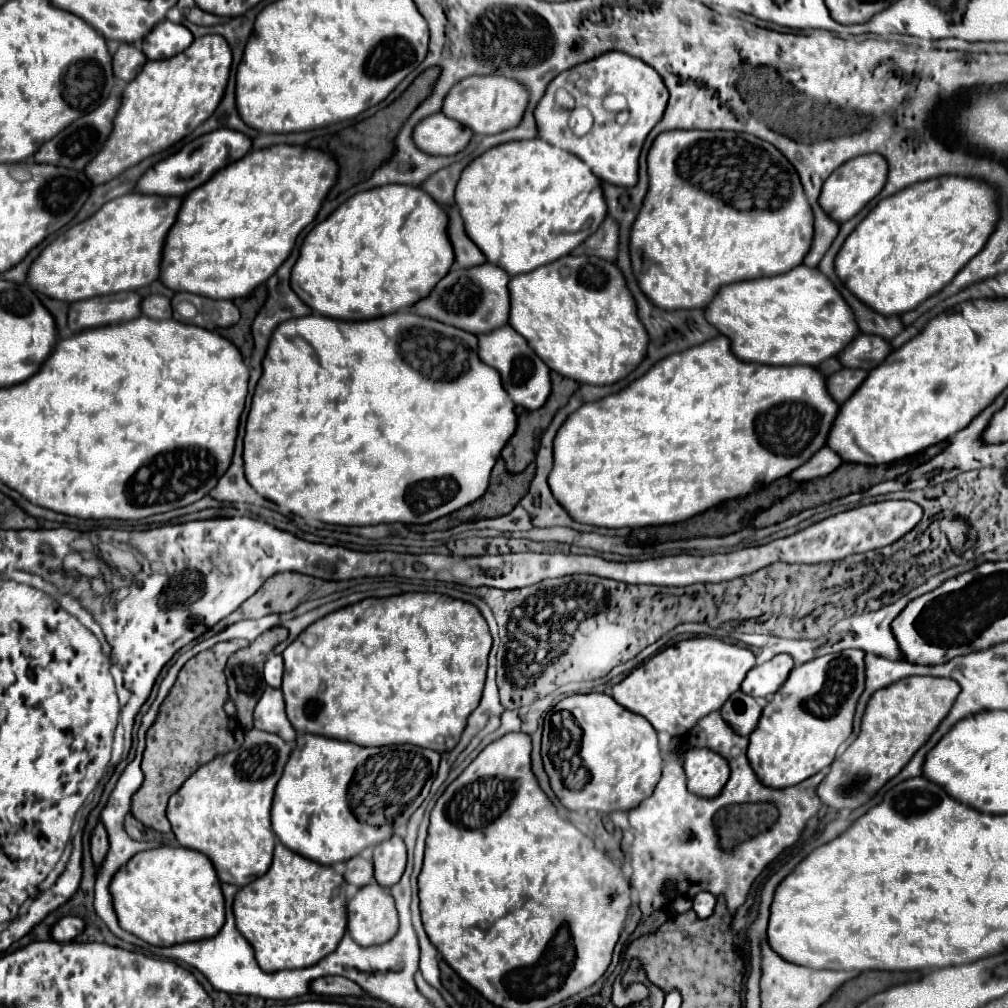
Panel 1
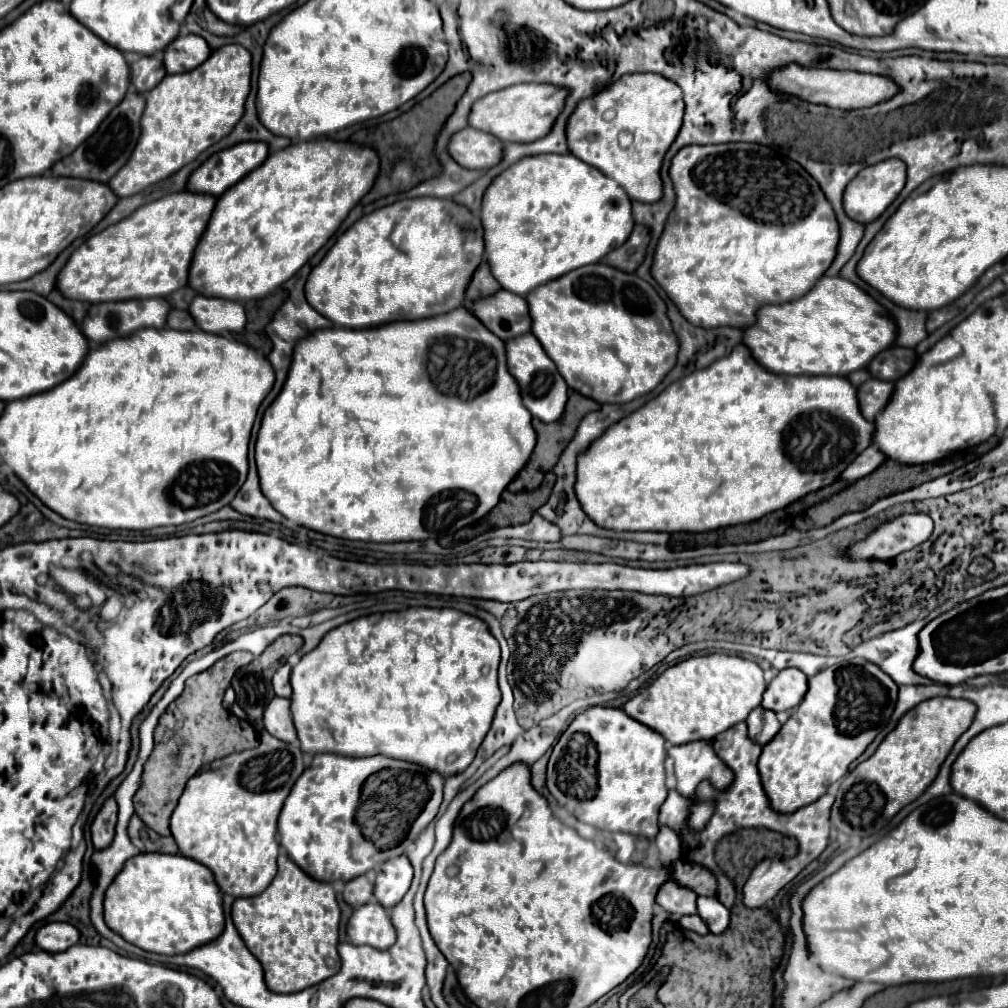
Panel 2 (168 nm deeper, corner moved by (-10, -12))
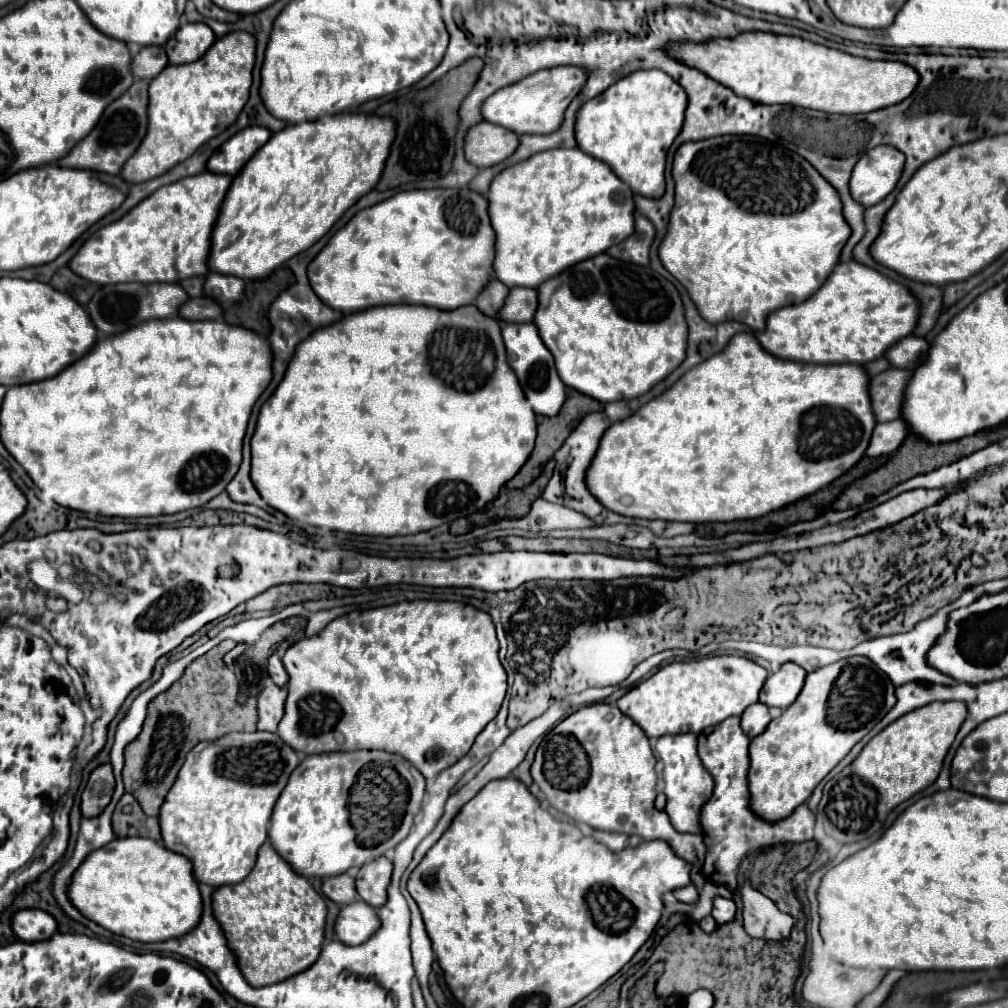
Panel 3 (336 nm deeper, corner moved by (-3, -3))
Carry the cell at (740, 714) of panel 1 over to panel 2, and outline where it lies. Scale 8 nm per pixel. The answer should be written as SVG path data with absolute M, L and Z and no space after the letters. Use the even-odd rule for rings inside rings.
M756 707L748 715L746 725L748 725L748 737L758 745L766 745L780 731L780 721L776 719L776 713L764 707Z

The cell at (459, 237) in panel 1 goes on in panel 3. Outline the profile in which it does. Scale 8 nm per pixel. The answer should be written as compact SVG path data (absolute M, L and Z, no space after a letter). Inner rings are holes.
M493 280L493 282L477 296L475 306L477 306L483 314L487 314L489 318L499 320L497 316L499 316L499 310L503 308L503 304L505 304L507 294L509 294L509 288L507 288L503 282Z

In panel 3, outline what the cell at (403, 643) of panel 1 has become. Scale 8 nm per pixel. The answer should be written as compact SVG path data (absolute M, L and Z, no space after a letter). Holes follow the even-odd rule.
M413 600L413 602L401 602L393 606L373 608L373 610L355 610L349 612L337 620L333 620L321 634L303 638L297 644L293 644L287 654L283 656L285 670L289 674L287 682L287 702L285 702L285 714L279 722L277 734L279 738L291 746L297 752L303 754L325 754L325 752L351 752L351 750L383 750L393 752L403 758L407 758L425 778L435 778L445 768L453 766L457 760L461 760L469 748L473 746L477 734L487 726L489 720L495 718L497 710L501 708L501 702L507 692L507 674L499 662L499 640L495 634L495 624L491 616L483 610L477 610L469 604L461 602L435 602L435 600Z

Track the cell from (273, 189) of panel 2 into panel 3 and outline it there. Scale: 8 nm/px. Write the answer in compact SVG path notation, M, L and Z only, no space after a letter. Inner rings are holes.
M341 112L323 116L311 122L289 124L283 130L275 132L269 142L261 150L257 150L257 154L245 164L241 174L233 178L213 230L209 268L217 270L219 274L237 274L245 280L263 278L281 262L313 246L331 230L331 226L345 214L347 208L351 208L361 196L377 186L393 138L393 118L363 112ZM299 196L303 198L301 206L295 202Z

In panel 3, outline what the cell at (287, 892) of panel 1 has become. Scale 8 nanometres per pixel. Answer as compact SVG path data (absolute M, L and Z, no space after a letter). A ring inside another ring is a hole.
M265 840L251 874L239 884L221 886L213 892L213 916L225 934L227 948L237 956L243 978L259 988L283 982L317 960L323 944L327 906L313 886L303 876L297 876L277 856L271 842Z

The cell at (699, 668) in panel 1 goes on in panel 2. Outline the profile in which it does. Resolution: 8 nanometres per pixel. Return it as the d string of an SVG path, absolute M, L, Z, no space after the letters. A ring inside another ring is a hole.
M710 653L710 655L698 655L688 657L672 667L668 667L654 683L640 689L632 699L624 703L624 711L640 721L642 725L658 731L664 735L668 745L684 745L692 741L710 741L718 733L726 731L728 727L744 721L752 709L756 709L762 701L762 693L766 689L764 673L758 663L738 657L738 655L724 655L724 653Z

